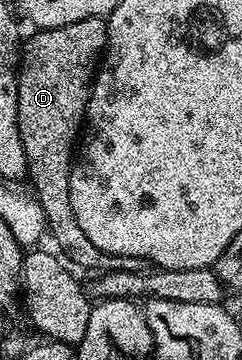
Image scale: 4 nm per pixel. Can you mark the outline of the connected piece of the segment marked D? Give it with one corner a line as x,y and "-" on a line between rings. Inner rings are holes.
82,18
82,22
70,22
70,26
41,28
31,34
29,40
27,37
23,41
18,71
18,130
26,150
26,176
29,181
32,179
31,191
44,211
47,235
50,240
52,236
69,265
77,264
91,274
113,271
117,257
107,256
86,238
78,218
74,218
74,206
70,206
74,153
86,119
92,81
108,46
107,19

